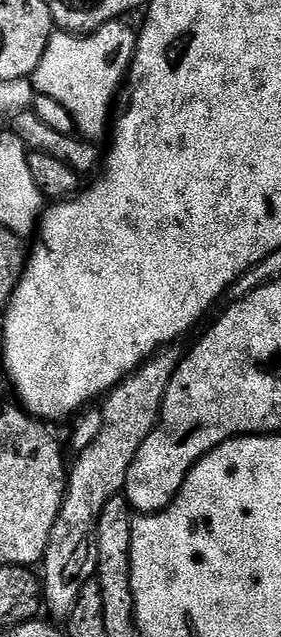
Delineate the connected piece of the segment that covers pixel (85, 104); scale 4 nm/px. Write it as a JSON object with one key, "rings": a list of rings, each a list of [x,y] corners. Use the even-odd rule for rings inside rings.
{"rings":[[[115,19],[102,25],[90,35],[74,35],[70,31],[53,30],[50,41],[46,45],[46,53],[42,53],[42,61],[38,61],[38,69],[30,76],[30,82],[37,92],[46,97],[54,97],[65,107],[70,117],[74,117],[74,125],[79,138],[87,139],[89,143],[99,144],[100,138],[107,136],[110,124],[114,119],[114,104],[128,78],[128,68],[136,52],[137,28]]]}

